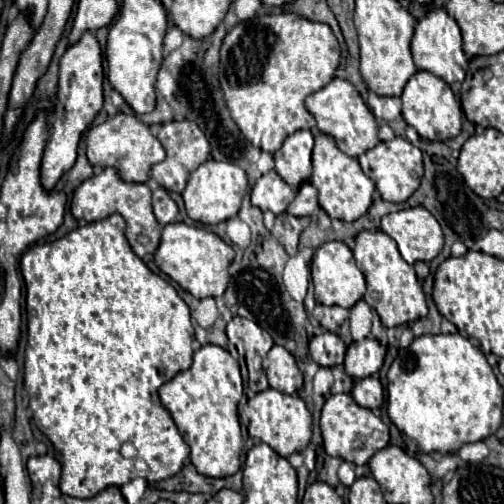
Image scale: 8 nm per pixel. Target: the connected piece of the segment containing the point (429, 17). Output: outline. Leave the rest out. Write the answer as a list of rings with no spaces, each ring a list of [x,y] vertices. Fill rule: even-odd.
[[[434,7],[426,13],[424,19],[418,21],[414,37],[412,37],[412,55],[414,55],[414,65],[422,71],[430,71],[432,75],[444,79],[446,83],[462,81],[464,71],[468,69],[468,61],[462,51],[462,35],[458,23],[448,17],[448,13],[440,7]]]

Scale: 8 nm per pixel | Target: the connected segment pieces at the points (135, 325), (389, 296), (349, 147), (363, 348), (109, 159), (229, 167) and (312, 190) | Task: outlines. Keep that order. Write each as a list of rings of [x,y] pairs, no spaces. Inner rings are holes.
[[[116,213],[116,215],[106,217],[104,221],[86,223],[82,227],[70,231],[62,239],[34,245],[20,259],[20,271],[22,271],[24,283],[26,283],[26,315],[28,315],[28,345],[26,345],[26,353],[24,353],[24,387],[30,397],[30,409],[32,409],[32,419],[34,419],[36,427],[52,441],[54,449],[62,455],[60,491],[70,497],[78,497],[78,499],[92,499],[98,493],[102,493],[104,489],[108,489],[112,485],[122,487],[138,475],[134,469],[134,459],[126,459],[120,453],[120,447],[124,443],[132,443],[138,451],[138,457],[144,459],[146,465],[150,467],[150,473],[140,475],[140,477],[146,477],[148,483],[156,483],[156,481],[162,481],[162,479],[176,475],[182,469],[184,459],[190,455],[190,447],[184,443],[170,413],[160,405],[160,399],[158,399],[158,389],[164,383],[172,381],[174,375],[190,369],[190,365],[192,365],[194,327],[190,321],[190,311],[188,311],[186,303],[178,297],[176,289],[168,281],[164,281],[160,275],[152,273],[140,261],[140,257],[130,249],[126,235],[124,235],[124,227],[126,227],[124,219]]]
[[[362,231],[356,237],[356,249],[354,249],[354,259],[356,265],[362,269],[366,277],[366,293],[364,301],[376,309],[380,321],[384,327],[400,327],[408,325],[410,321],[422,319],[428,311],[426,307],[426,297],[422,291],[422,285],[418,283],[418,277],[414,273],[414,267],[408,265],[402,257],[400,251],[396,249],[396,241],[388,237],[382,231]]]
[[[334,77],[326,87],[312,93],[310,97],[306,97],[306,107],[312,113],[312,117],[316,119],[318,131],[330,135],[334,139],[336,147],[342,153],[346,153],[348,157],[358,157],[360,153],[364,153],[380,143],[378,125],[376,125],[372,111],[366,107],[366,103],[362,101],[362,97],[354,89],[354,85],[344,79]]]
[[[366,337],[364,341],[348,345],[344,369],[354,379],[370,377],[382,367],[384,355],[386,355],[386,349],[376,339]]]
[[[118,113],[106,119],[102,125],[90,127],[86,133],[86,156],[92,165],[102,169],[114,167],[122,181],[126,183],[146,183],[152,165],[164,159],[164,149],[160,141],[150,133],[148,125],[138,121],[134,115]]]
[[[210,159],[202,163],[196,171],[192,171],[186,183],[186,189],[182,193],[182,199],[186,205],[186,213],[192,221],[214,225],[214,223],[222,223],[234,217],[240,211],[240,203],[242,203],[246,189],[248,189],[248,179],[246,179],[246,173],[238,165]]]
[[[306,181],[300,185],[296,199],[288,207],[288,213],[296,217],[304,217],[304,215],[310,215],[316,207],[318,207],[318,189]]]

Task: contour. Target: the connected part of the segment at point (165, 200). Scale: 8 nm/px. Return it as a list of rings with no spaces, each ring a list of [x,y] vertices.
[[[162,187],[152,191],[152,207],[154,207],[154,215],[156,215],[156,221],[158,221],[160,227],[174,223],[176,217],[178,217],[176,203],[170,199],[168,191],[162,189]]]

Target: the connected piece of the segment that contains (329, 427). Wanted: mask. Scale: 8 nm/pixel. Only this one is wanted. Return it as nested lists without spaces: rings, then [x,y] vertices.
[[[330,395],[322,407],[320,431],[326,453],[354,465],[366,465],[376,451],[388,445],[388,425],[384,425],[370,409],[356,405],[350,395]]]

